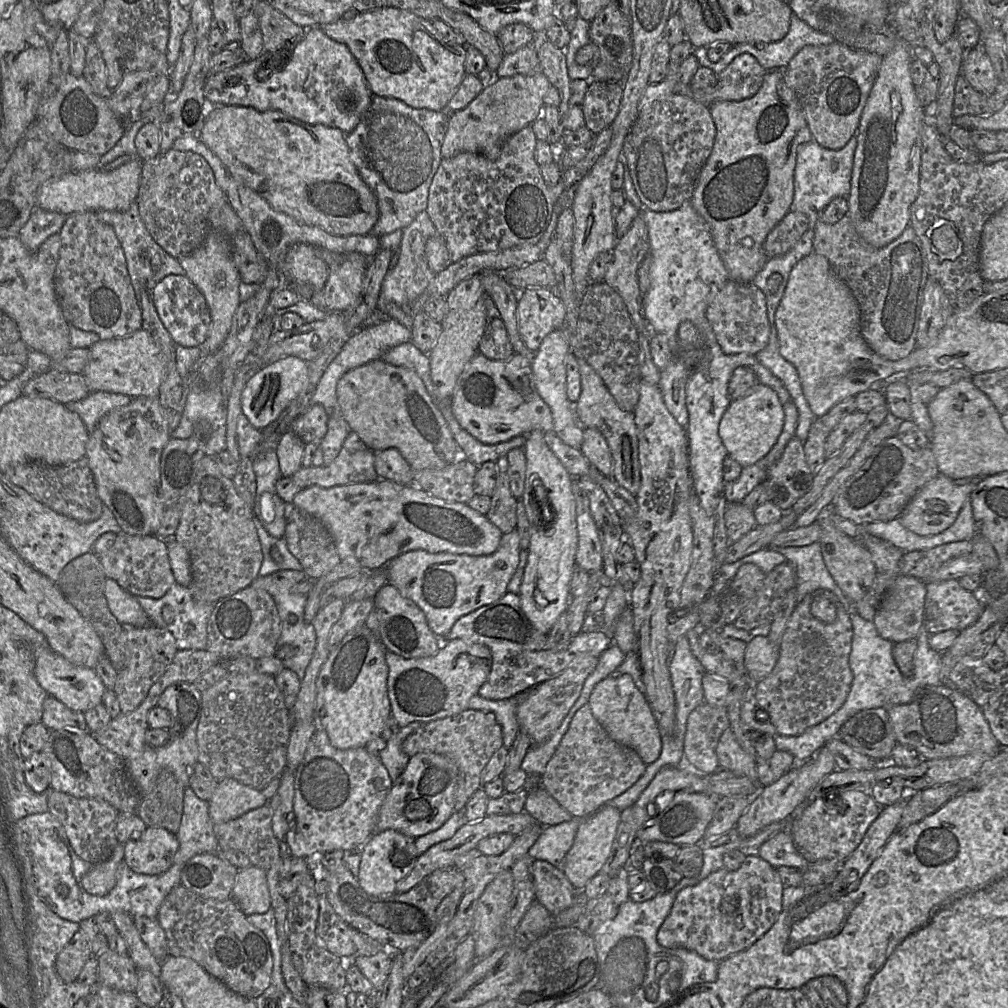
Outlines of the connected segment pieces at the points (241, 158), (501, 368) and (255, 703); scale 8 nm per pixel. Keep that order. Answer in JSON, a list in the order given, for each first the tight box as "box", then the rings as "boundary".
[{"box":[198,106,379,235],"boundary":[[[215,106],[210,108],[209,115],[198,133],[198,138],[221,160],[229,175],[234,179],[241,179],[248,188],[265,199],[274,210],[289,215],[299,223],[317,226],[331,235],[368,235],[379,217],[377,199],[360,177],[351,159],[345,137],[346,134],[335,127],[328,127],[323,124],[306,124],[281,111],[269,110],[260,112],[253,107],[244,106]]]},{"box":[450,352,554,445],"boundary":[[[477,352],[458,377],[450,398],[452,413],[459,425],[473,438],[485,445],[507,442],[531,432],[553,432],[554,420],[549,406],[540,397],[532,372],[532,358],[517,353],[502,361],[486,358]]]},{"box":[197,671,293,790],"boundary":[[[257,671],[248,674],[228,672],[225,677],[202,692],[201,716],[197,727],[198,762],[204,764],[219,782],[233,778],[240,783],[263,790],[287,766],[287,749],[293,716],[285,706],[275,676]]]}]

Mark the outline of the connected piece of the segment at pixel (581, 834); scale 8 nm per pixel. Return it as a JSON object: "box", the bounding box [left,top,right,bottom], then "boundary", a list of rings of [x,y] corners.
{"box":[561,803,621,891],"boundary":[[[608,803],[580,823],[573,845],[561,866],[566,878],[576,890],[583,891],[587,883],[601,871],[606,863],[616,836],[620,816],[621,811]]]}

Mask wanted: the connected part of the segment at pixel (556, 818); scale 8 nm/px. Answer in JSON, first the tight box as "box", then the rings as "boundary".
{"box":[524,787,573,827],"boundary":[[[542,787],[529,792],[524,811],[529,813],[543,827],[557,825],[573,818]]]}

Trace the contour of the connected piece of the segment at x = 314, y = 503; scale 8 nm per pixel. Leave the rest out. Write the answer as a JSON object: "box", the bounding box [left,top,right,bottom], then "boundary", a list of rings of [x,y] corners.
{"box":[293,479,503,571],"boundary":[[[386,479],[373,482],[346,484],[323,488],[317,485],[301,489],[293,499],[293,504],[318,518],[330,531],[341,560],[354,557],[367,571],[379,570],[396,558],[412,550],[430,553],[449,552],[471,556],[493,554],[503,533],[486,517],[467,503],[447,502],[429,495],[414,484],[401,485]]]}

